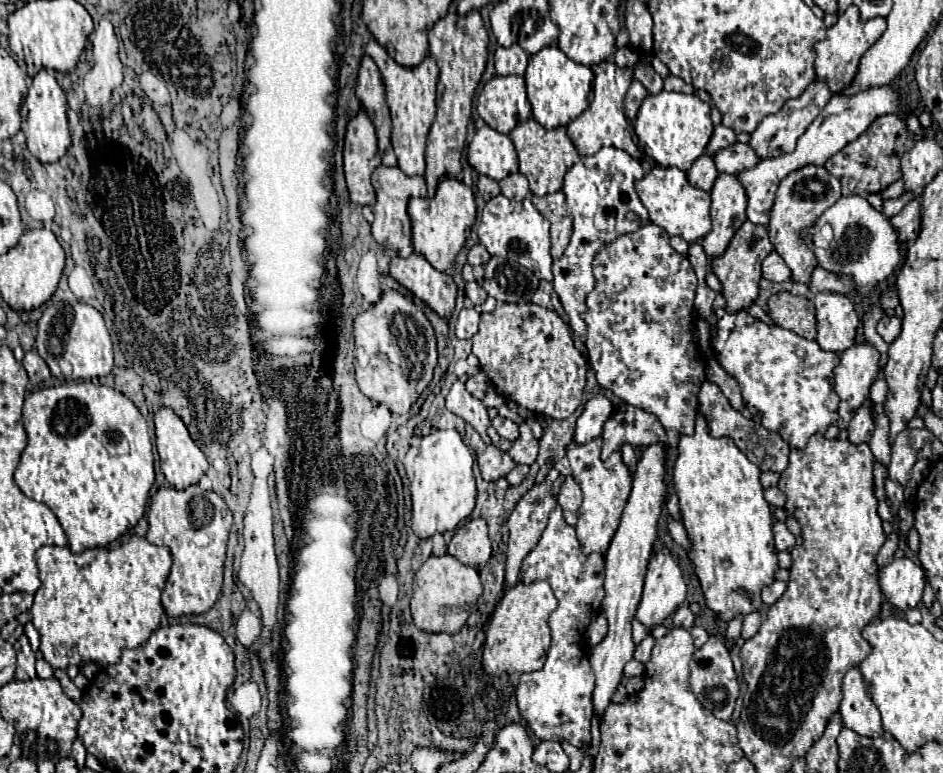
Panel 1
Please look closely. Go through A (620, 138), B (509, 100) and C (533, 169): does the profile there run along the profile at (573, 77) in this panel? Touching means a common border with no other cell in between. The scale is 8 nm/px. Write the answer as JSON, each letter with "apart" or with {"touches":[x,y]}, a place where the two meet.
{"A":{"touches":[589,100]},"B":{"touches":[526,96]},"C":{"touches":[544,127]}}

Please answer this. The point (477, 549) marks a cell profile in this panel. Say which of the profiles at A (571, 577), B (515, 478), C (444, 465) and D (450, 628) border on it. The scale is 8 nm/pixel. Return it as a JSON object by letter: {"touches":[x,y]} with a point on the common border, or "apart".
{"A":"apart","B":"apart","C":{"touches":[463,521]},"D":{"touches":[461,562]}}

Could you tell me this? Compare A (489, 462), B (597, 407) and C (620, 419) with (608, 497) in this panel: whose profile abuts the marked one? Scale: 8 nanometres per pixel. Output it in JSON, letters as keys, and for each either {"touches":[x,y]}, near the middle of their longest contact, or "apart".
{"A":"apart","B":{"touches":[587,442]},"C":{"touches":[600,451]}}

